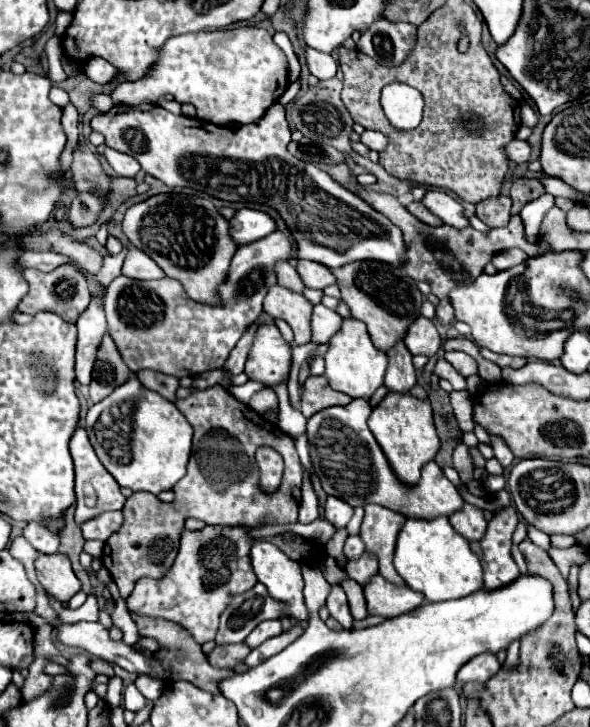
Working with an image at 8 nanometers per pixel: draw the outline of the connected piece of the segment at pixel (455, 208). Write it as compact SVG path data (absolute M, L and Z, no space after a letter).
M427 190L425 198L421 200L433 214L437 214L445 224L457 228L457 230L465 230L471 228L469 218L465 216L463 206L449 194L445 194L443 190Z

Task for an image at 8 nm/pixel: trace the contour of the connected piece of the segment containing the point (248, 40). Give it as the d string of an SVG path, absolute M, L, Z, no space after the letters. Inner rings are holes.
M227 28L215 32L181 34L169 38L159 62L141 82L121 82L111 92L113 104L139 106L155 104L161 96L173 94L181 104L193 104L197 118L211 124L253 124L279 100L287 88L287 60L263 28Z

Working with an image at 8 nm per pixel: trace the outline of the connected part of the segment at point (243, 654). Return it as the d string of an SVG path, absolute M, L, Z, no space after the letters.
M245 642L225 644L225 646L215 646L207 654L207 660L215 668L235 668L237 664L241 664L247 658L249 652L251 652L251 648Z

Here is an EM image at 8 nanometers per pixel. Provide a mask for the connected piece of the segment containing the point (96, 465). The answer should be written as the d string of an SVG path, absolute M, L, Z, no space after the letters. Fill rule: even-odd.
M79 426L71 438L71 456L75 462L75 494L77 494L77 510L75 510L75 522L83 524L85 520L107 512L107 510L123 510L125 506L125 496L121 494L121 488L113 480L113 476L101 466L99 458L95 456L93 446L89 444L89 438L85 430Z

